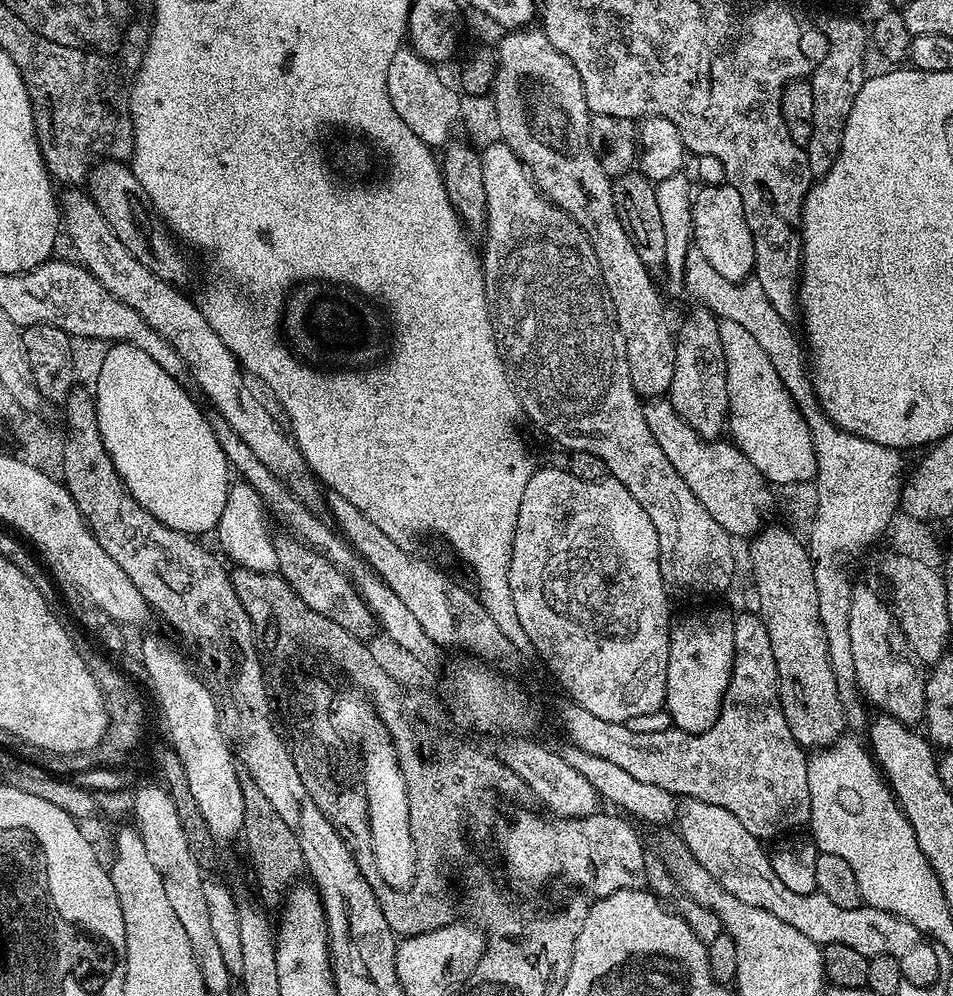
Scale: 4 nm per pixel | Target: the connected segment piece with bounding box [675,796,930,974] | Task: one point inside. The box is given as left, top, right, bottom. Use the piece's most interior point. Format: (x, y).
(735, 858)

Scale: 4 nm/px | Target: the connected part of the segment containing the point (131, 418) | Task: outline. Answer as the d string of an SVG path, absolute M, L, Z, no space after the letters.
M119 342L113 343L109 348L112 349L100 360L100 373L96 376L94 399L96 402L98 430L102 434L102 442L106 446L106 450L114 462L114 470L118 470L122 482L130 490L132 497L147 512L154 514L154 518L158 518L158 522L170 526L170 530L186 532L189 536L194 537L199 537L200 532L211 533L215 529L217 522L222 518L222 506L226 506L226 498L230 487L230 479L228 480L230 465L226 454L222 454L222 446L218 446L218 438L214 438L214 430L210 430L210 422L206 422L201 405L196 405L188 397L188 392L184 389L185 385L181 381L174 379L170 374L166 374L166 370L162 370L162 366L158 366L158 362L154 362L154 358L150 358L150 354L146 354L146 350L138 350L136 344L121 344Z

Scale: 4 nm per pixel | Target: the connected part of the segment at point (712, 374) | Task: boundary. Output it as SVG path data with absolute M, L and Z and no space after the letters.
M711 308L696 309L675 329L676 357L674 378L666 393L674 410L688 423L702 440L714 440L725 431L728 422L726 394L726 358L722 350L720 320Z

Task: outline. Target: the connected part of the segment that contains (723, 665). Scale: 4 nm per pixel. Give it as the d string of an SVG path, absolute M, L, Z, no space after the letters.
M716 608L713 612L696 612L693 616L684 616L672 624L670 634L670 658L666 666L666 694L664 708L669 714L671 723L683 732L702 734L718 722L722 710L724 695L732 677L734 666L734 616Z

